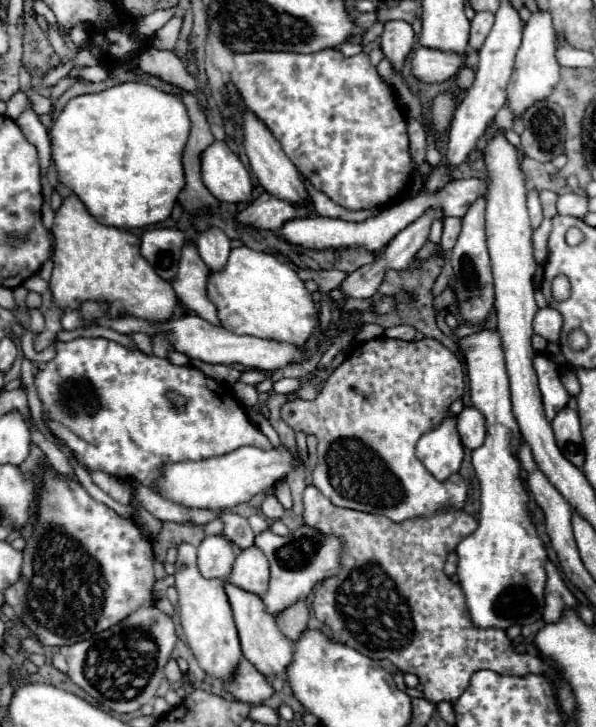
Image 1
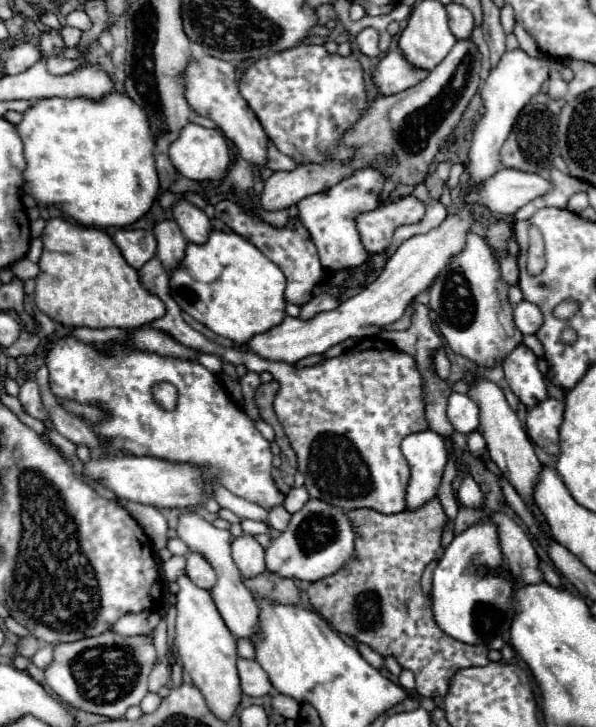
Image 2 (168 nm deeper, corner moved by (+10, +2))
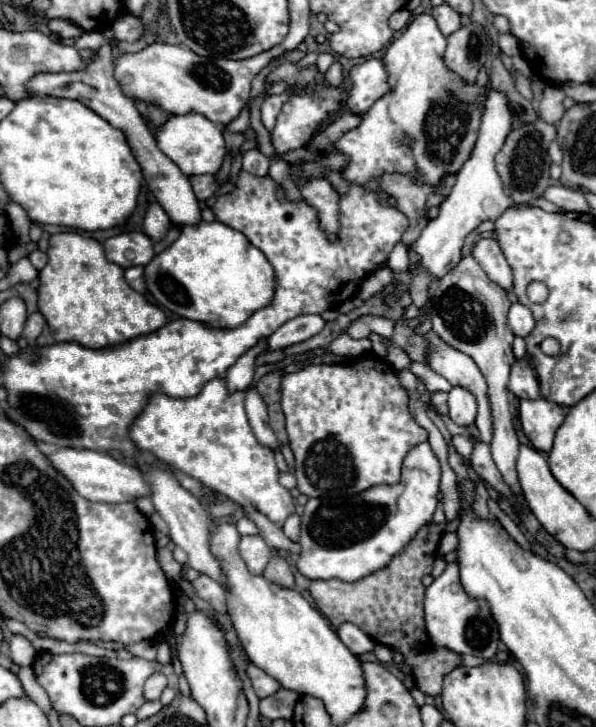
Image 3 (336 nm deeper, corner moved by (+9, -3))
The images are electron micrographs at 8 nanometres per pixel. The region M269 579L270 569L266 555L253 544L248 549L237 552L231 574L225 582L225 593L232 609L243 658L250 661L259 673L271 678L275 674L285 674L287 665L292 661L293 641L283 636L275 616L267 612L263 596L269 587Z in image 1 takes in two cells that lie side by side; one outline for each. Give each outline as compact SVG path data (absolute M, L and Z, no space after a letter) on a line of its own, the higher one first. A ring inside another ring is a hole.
M253 544L248 549L237 552L227 582L263 597L269 587L269 579L270 569L266 555Z
M225 582L225 593L232 609L243 658L250 661L250 664L266 677L271 678L275 674L285 674L287 665L292 661L293 641L283 636L276 624L275 616L267 612L264 598L259 597L256 593L239 589L238 586L230 582Z

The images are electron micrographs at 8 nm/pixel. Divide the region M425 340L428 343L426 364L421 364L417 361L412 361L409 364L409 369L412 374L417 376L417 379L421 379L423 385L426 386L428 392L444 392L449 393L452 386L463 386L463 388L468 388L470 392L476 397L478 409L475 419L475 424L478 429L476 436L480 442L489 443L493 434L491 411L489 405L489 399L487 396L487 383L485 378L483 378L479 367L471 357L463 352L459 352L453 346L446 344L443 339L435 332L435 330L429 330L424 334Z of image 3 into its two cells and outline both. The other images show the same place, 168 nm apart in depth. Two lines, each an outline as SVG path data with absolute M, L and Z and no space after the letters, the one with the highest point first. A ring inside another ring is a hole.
M429 330L429 332L424 334L424 337L428 343L426 365L429 366L433 372L443 376L445 380L448 380L452 386L463 386L463 388L468 388L476 397L478 405L475 419L475 424L478 429L476 436L480 442L489 443L493 434L491 411L487 396L487 383L485 382L485 378L483 378L479 367L473 362L471 357L463 354L463 352L459 352L459 350L453 348L453 346L446 344L435 330Z
M412 361L409 364L409 369L412 374L417 376L417 379L421 379L423 385L426 386L428 392L444 392L449 393L451 390L452 384L443 378L443 376L438 375L437 373L433 372L429 366L426 364L421 364L417 361Z

